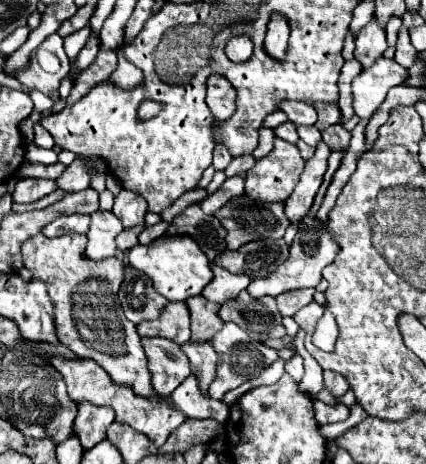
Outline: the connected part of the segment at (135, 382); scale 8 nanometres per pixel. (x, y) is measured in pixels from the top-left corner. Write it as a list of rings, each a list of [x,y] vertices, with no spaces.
[[[35,234],[21,246],[23,266],[31,270],[35,280],[47,284],[47,294],[55,306],[57,340],[63,346],[81,358],[93,358],[117,384],[131,386],[141,396],[155,396],[141,336],[135,324],[125,318],[117,298],[125,264],[119,258],[91,260],[85,256],[85,244],[85,234],[65,234],[57,238]]]

